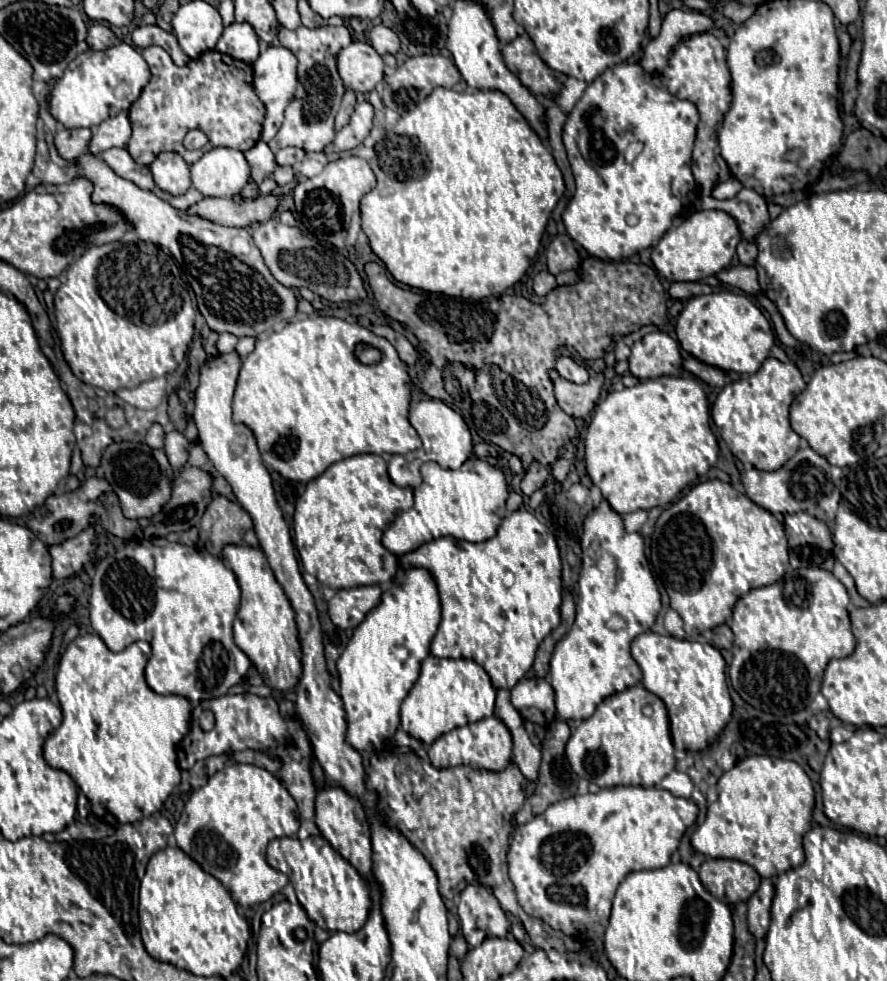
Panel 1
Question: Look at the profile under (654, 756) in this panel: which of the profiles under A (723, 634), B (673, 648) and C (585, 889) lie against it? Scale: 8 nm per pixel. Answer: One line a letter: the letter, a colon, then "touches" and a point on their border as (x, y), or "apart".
A: apart
B: touches (666, 712)
C: touches (628, 784)

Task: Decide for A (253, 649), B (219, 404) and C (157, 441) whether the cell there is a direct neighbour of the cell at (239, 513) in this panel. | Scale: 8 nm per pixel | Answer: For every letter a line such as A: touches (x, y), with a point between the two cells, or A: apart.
A: touches (228, 543)
B: touches (247, 513)
C: apart

